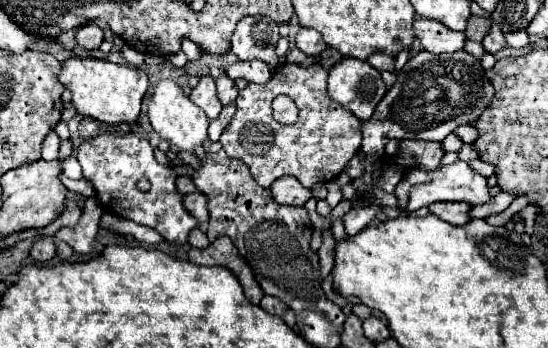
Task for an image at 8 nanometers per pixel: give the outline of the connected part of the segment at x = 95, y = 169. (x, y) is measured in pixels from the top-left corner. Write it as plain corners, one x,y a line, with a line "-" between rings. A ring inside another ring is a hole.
102,131
96,137
80,141
80,145
76,147
76,159
82,165
84,177
92,183
96,199
100,201
104,213
112,213
138,225
152,227
170,243
188,243
188,235
198,227
198,223
182,205
182,193
178,193
176,189
176,171
172,167
160,165
154,159
152,145
144,135
120,135
114,131
-
142,177
152,183
152,189
146,193
136,187
136,181

